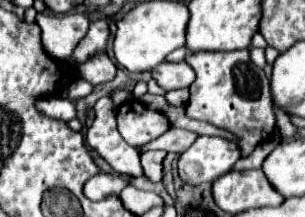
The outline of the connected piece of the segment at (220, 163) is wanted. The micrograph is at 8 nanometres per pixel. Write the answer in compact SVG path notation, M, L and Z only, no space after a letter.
M198 136L196 142L180 156L178 174L182 180L188 180L188 184L214 182L218 176L230 172L238 158L240 148L236 142L214 136Z

